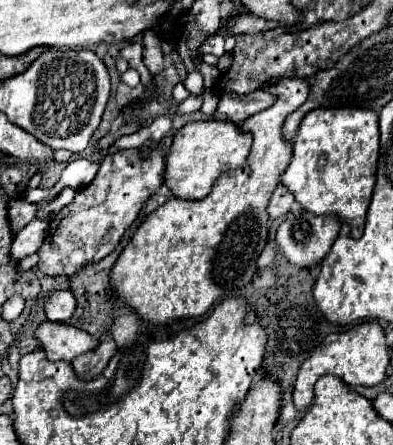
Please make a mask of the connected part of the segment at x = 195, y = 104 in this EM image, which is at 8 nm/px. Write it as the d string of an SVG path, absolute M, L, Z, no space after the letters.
M205 89L202 91L202 93L199 96L190 95L187 99L182 101L178 105L177 113L189 114L200 110L203 103L204 93Z

